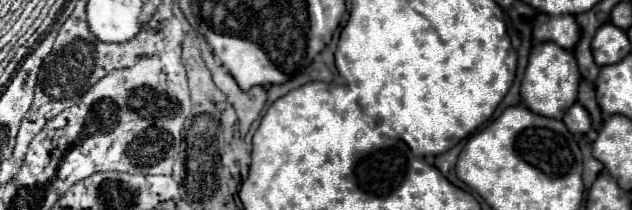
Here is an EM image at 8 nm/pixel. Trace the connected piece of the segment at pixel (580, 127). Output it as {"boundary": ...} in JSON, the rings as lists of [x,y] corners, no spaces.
{"boundary":[[[578,102],[568,108],[568,112],[564,114],[562,120],[564,120],[566,128],[570,128],[572,134],[586,134],[590,130],[590,116],[588,116],[586,108]]]}

